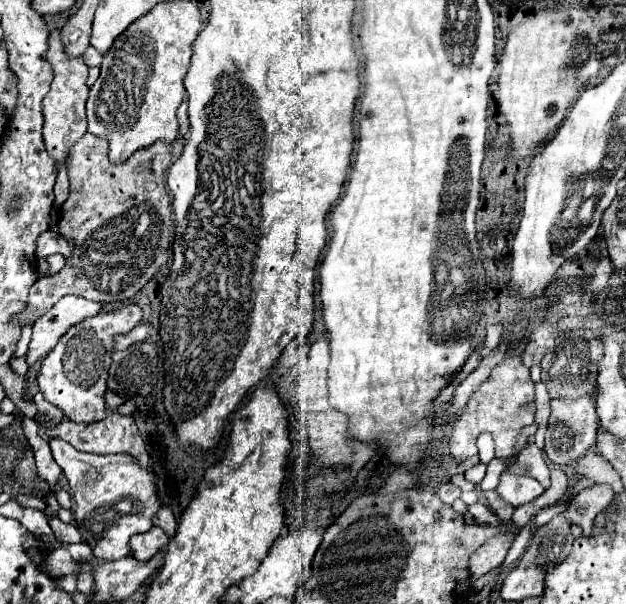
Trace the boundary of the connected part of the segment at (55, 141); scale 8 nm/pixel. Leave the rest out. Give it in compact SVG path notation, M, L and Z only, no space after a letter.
M55 29L49 33L49 49L45 51L43 59L47 59L53 67L53 83L43 99L43 139L45 149L55 161L65 161L69 149L75 145L75 141L87 131L87 119L85 119L85 101L89 97L89 89L85 85L89 67L85 65L83 57L69 57L65 53L65 45L61 41L61 31Z

